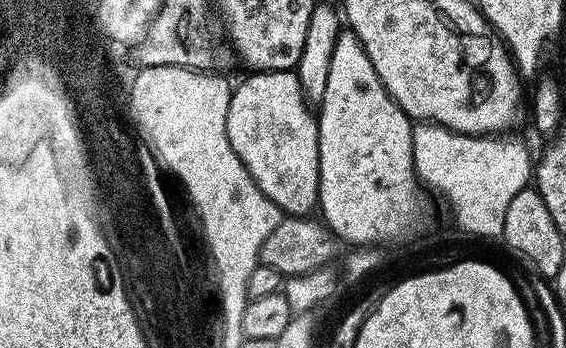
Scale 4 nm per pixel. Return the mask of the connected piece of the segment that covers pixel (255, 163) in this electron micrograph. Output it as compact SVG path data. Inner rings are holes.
M255 71L231 91L227 138L259 190L287 215L307 215L319 204L319 123L301 91L298 72Z

